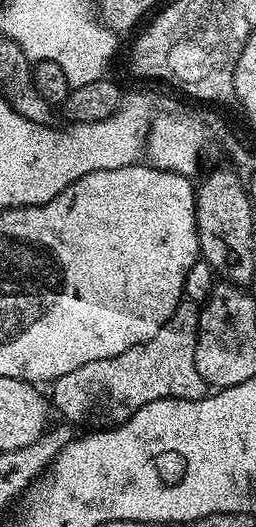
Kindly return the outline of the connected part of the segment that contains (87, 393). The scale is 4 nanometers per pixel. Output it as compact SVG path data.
M183 302L168 318L168 322L152 338L124 350L124 354L116 354L116 358L100 358L100 362L88 362L88 366L80 366L72 370L72 374L62 376L53 381L53 405L59 408L74 424L87 424L90 430L117 428L125 420L130 420L136 410L148 406L148 402L157 400L203 400L208 395L206 379L196 368L196 342L198 341L199 305Z

